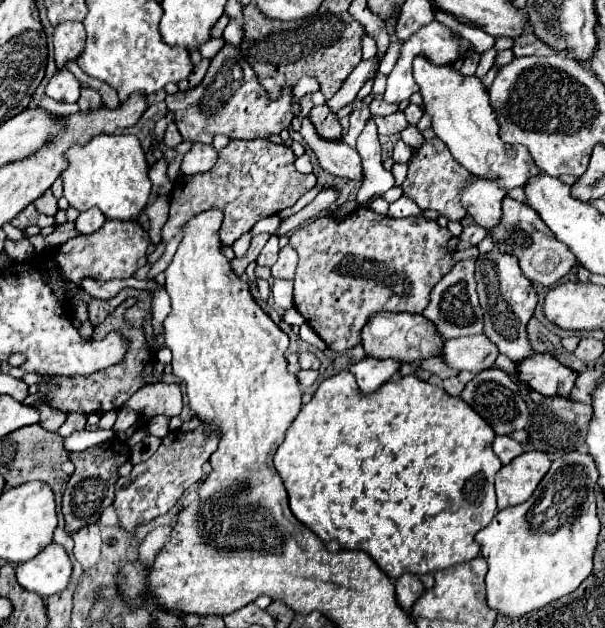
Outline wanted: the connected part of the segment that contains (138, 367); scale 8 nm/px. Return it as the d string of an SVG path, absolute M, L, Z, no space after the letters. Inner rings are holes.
M129 297L125 299L103 323L97 325L95 333L93 333L93 340L101 340L107 337L107 333L117 331L121 333L124 340L128 342L128 352L121 363L108 367L108 372L95 372L91 377L81 377L81 379L63 379L61 377L53 377L53 385L39 385L39 391L47 393L47 401L51 407L71 413L71 411L81 411L81 413L105 413L105 411L113 411L119 409L121 403L125 403L137 389L141 389L147 383L153 383L151 379L151 371L153 371L153 363L155 363L155 353L145 349L145 339L143 333L133 329L133 326L128 325L121 317L123 311L131 305L135 305L137 299Z

